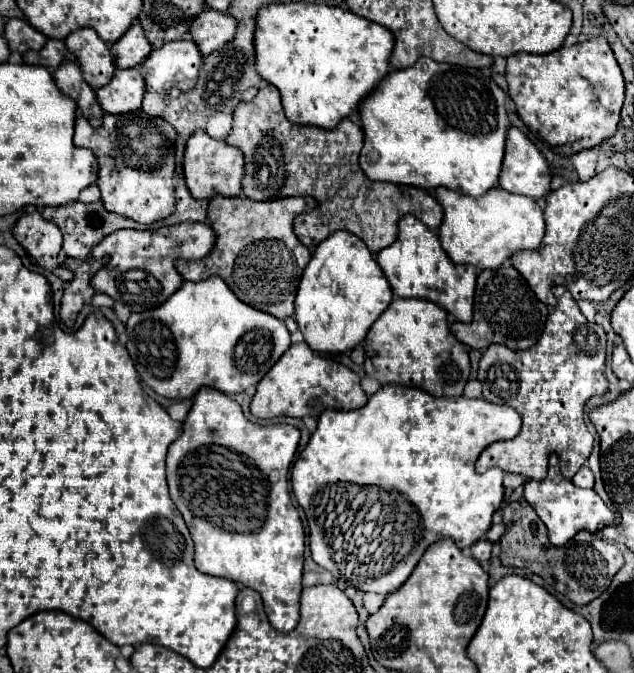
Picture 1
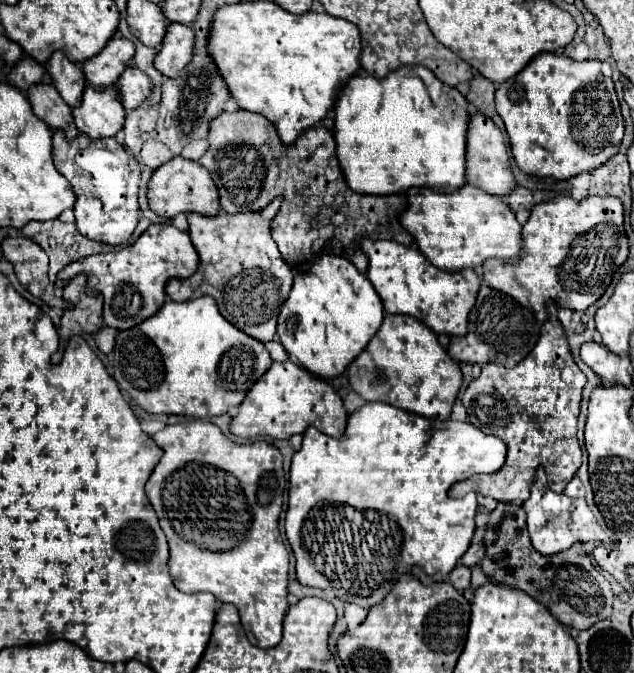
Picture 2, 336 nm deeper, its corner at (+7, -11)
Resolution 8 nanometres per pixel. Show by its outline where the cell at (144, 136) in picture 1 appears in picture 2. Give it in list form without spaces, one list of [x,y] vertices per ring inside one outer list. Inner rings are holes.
[[[54,131],[52,157],[56,169],[70,181],[76,193],[74,213],[80,235],[108,245],[120,245],[128,241],[140,217],[140,165],[136,159],[128,155],[114,137],[92,141],[88,135],[78,135],[74,141],[66,141],[64,131]]]

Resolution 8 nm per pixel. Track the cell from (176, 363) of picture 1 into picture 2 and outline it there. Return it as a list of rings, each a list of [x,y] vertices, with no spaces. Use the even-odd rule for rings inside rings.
[[[198,297],[182,303],[166,301],[156,315],[130,331],[118,333],[112,359],[116,383],[138,403],[140,409],[156,415],[186,415],[194,419],[210,419],[238,407],[250,387],[272,365],[266,347],[230,325],[210,297]]]

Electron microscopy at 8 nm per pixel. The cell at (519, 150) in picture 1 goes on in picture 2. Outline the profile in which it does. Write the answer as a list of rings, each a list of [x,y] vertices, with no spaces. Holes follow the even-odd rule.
[[[470,113],[470,127],[466,133],[466,183],[480,187],[482,191],[496,195],[496,197],[504,197],[508,195],[514,187],[514,175],[510,169],[510,161],[508,161],[508,151],[506,151],[506,143],[502,137],[502,131],[492,123],[492,119],[486,119],[486,115],[482,113]]]

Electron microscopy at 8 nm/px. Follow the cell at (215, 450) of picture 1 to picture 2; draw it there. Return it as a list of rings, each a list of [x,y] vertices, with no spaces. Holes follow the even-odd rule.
[[[186,419],[186,421],[180,421],[180,423],[174,423],[174,425],[166,425],[162,431],[154,433],[152,435],[156,445],[164,451],[160,463],[154,467],[148,483],[146,483],[146,495],[160,519],[160,527],[168,539],[168,545],[170,545],[170,561],[168,561],[168,567],[170,567],[170,577],[174,581],[174,585],[182,591],[182,593],[198,593],[198,591],[210,591],[218,601],[222,603],[232,603],[238,613],[240,613],[240,623],[250,639],[250,643],[254,643],[256,647],[260,649],[272,649],[280,643],[282,639],[282,621],[284,621],[284,615],[286,615],[286,609],[288,609],[288,601],[286,601],[286,595],[288,595],[288,561],[290,561],[290,555],[284,547],[284,541],[278,533],[278,515],[280,515],[280,509],[282,509],[282,499],[284,499],[284,489],[286,489],[286,481],[284,481],[284,471],[282,471],[282,455],[280,451],[266,443],[266,441],[254,441],[254,443],[246,443],[246,445],[238,445],[238,443],[232,443],[230,439],[226,439],[222,435],[222,431],[210,423],[210,421],[198,421],[198,419]]]

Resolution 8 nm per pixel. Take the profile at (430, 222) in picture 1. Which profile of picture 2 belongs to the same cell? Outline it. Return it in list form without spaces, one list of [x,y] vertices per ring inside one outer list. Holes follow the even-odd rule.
[[[224,111],[210,121],[208,145],[200,165],[210,171],[226,213],[258,211],[272,199],[282,197],[280,213],[272,223],[272,239],[286,263],[304,263],[326,251],[350,259],[360,273],[366,273],[368,259],[360,249],[364,237],[384,237],[402,245],[414,243],[398,221],[406,209],[406,195],[372,197],[354,193],[342,177],[336,141],[324,127],[306,129],[292,145],[284,145],[266,117],[250,111]],[[310,211],[318,211],[318,221],[316,215],[312,221]]]

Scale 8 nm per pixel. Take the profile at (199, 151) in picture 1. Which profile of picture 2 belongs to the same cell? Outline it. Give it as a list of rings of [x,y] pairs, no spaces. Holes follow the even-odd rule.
[[[174,157],[168,163],[160,165],[148,183],[148,205],[154,213],[160,217],[176,217],[178,213],[190,213],[196,211],[200,215],[214,217],[220,213],[220,201],[218,201],[218,189],[212,183],[210,173],[196,161],[184,159],[184,157]]]

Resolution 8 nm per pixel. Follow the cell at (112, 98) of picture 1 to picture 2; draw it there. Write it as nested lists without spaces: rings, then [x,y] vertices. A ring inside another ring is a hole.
[[[86,87],[82,103],[72,111],[80,133],[92,139],[114,137],[124,125],[124,107],[116,87]]]

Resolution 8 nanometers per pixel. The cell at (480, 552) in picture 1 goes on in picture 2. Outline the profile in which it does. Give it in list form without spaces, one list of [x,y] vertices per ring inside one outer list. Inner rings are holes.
[[[456,567],[456,569],[448,575],[448,581],[450,581],[450,585],[452,585],[456,591],[464,593],[464,591],[470,587],[470,569],[468,569],[468,567]]]

